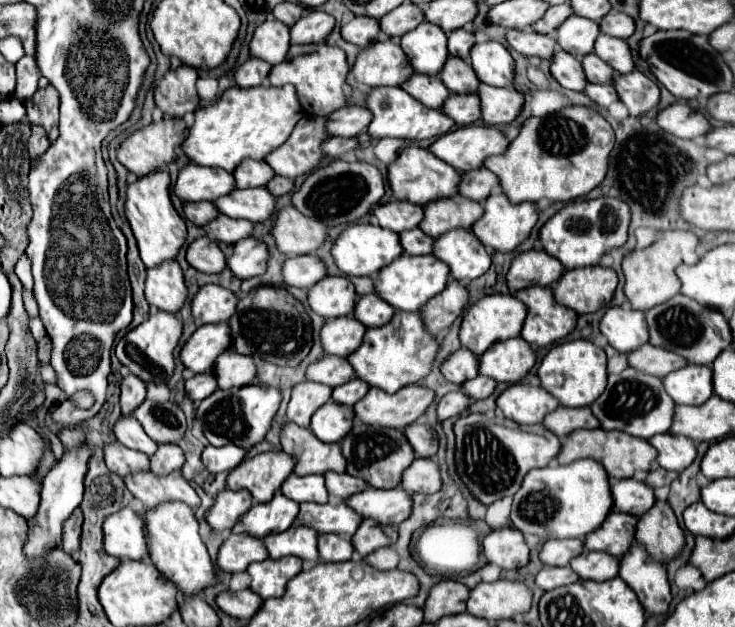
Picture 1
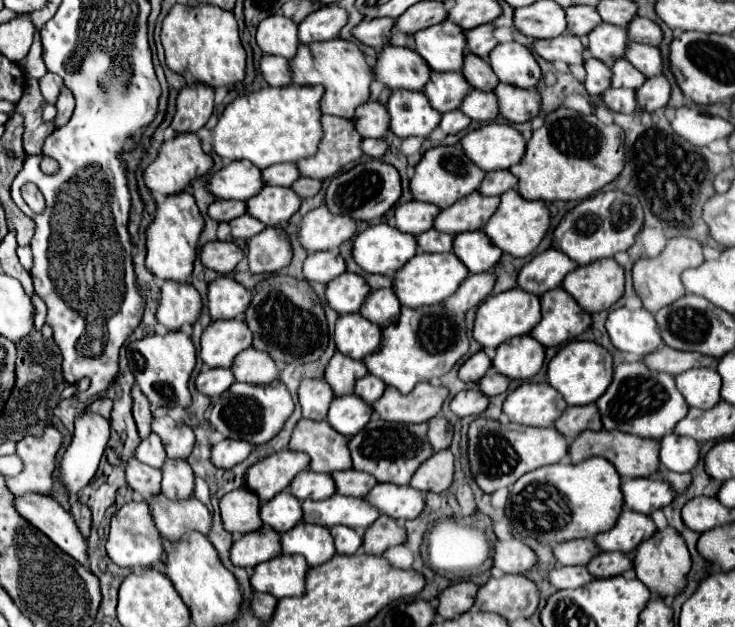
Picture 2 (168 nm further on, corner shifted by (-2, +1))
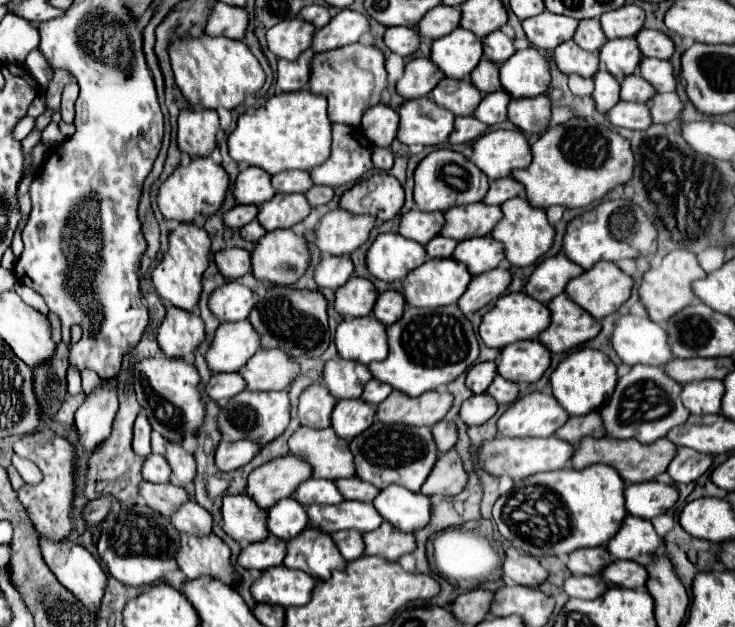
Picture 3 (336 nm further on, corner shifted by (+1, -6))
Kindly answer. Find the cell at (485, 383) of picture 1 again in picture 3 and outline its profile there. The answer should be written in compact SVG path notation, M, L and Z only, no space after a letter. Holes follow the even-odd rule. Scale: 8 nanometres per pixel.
M495 376L495 380L487 388L487 394L491 398L495 398L497 404L511 404L511 402L515 402L517 400L517 392L519 392L517 384L509 382L509 380L501 378L501 376Z

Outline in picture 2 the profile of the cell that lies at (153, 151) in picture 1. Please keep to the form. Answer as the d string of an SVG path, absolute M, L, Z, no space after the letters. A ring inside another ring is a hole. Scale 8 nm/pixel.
M180 133L174 141L166 141L162 145L158 159L144 171L144 181L156 199L164 199L168 195L186 191L194 179L206 177L212 171L212 165L214 159L202 149L200 139L194 133Z

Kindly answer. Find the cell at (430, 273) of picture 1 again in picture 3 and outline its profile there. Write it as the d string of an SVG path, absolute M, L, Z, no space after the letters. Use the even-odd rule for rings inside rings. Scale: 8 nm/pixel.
M445 258L445 260L427 260L425 264L421 264L419 268L411 270L403 280L401 280L401 294L405 296L405 302L417 308L429 306L429 308L437 308L437 306L449 306L449 304L457 304L457 300L461 298L461 294L467 290L467 284L471 282L471 274L465 268L465 264L453 260L453 258Z

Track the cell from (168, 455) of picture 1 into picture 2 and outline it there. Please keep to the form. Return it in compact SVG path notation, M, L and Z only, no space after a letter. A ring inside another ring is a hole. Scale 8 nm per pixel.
M166 459L162 467L162 493L170 499L186 499L194 493L194 473L188 461L174 461Z

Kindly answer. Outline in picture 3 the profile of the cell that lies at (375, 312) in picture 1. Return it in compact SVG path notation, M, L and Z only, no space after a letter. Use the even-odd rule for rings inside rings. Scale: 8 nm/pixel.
M387 290L387 292L381 292L377 296L377 302L375 302L371 314L381 324L391 326L391 324L395 324L401 318L403 306L405 306L405 298L399 292L395 292L395 290Z

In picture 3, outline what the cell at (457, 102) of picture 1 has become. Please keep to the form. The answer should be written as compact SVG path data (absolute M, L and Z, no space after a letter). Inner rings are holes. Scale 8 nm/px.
M505 90L491 92L489 96L483 96L483 100L475 108L473 116L477 116L477 120L481 120L487 126L499 124L499 122L503 122L507 118L509 100L511 100L511 96Z

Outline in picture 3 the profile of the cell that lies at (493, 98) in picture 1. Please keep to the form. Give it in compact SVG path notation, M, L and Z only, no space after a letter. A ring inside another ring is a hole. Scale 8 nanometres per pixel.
M545 96L511 100L507 108L507 120L513 122L521 132L537 134L549 122L549 106Z

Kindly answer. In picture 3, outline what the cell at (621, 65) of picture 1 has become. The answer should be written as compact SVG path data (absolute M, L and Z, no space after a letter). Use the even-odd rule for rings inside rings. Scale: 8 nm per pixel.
M641 58L639 76L643 76L657 92L673 92L675 90L675 76L673 68L667 60L659 58Z

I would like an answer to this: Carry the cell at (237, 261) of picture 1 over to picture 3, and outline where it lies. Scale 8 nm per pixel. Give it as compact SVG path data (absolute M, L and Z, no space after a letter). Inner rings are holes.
M293 230L267 232L251 252L253 276L271 284L291 286L307 270L309 250L305 238Z

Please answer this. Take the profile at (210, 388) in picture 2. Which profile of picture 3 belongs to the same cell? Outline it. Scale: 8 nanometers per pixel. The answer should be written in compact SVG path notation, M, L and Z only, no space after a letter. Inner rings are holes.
M213 374L209 384L205 386L205 392L215 402L217 400L229 400L241 390L245 390L245 380L239 374Z

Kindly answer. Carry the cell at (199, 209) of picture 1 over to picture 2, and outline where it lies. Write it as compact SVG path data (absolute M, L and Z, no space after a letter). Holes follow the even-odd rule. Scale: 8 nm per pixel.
M218 199L208 207L208 215L212 219L216 219L218 223L232 221L244 213L246 213L246 201L222 201L222 199Z

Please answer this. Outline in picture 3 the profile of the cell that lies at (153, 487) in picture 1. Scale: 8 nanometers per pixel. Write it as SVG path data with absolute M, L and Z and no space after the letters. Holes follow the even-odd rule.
M181 532L177 564L187 578L213 576L221 578L221 582L225 584L233 584L235 574L229 556L231 556L229 546L217 534L199 536Z

